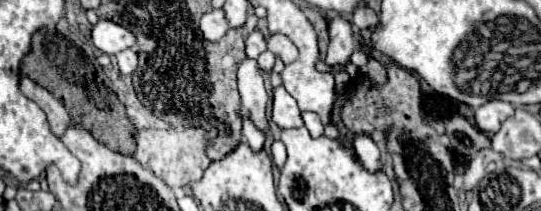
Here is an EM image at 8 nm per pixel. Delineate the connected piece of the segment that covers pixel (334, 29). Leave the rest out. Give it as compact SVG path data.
M333 16L329 20L329 50L325 62L329 66L343 64L351 74L351 78L355 78L359 74L359 68L349 64L349 56L353 54L353 48L355 48L355 40L351 32L351 22L341 16Z

